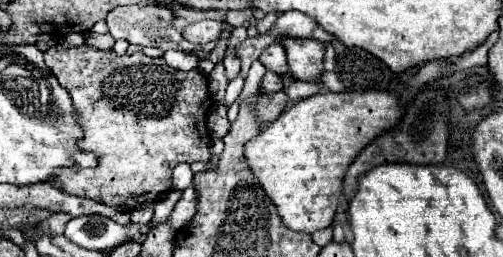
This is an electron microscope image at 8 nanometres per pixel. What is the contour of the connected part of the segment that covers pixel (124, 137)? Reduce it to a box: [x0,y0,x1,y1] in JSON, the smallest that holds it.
[44,46,212,210]

